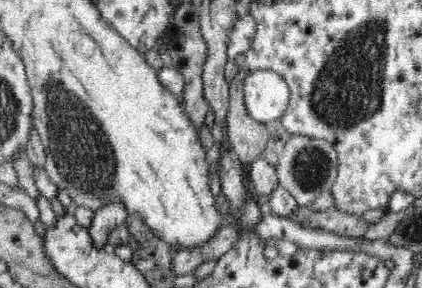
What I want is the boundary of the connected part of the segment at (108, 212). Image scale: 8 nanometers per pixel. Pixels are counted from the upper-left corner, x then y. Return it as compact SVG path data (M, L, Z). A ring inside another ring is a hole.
M119 200L108 202L106 206L95 210L95 215L92 219L91 225L87 228L93 245L96 248L103 248L104 244L108 242L108 234L125 224L127 213L125 204Z

